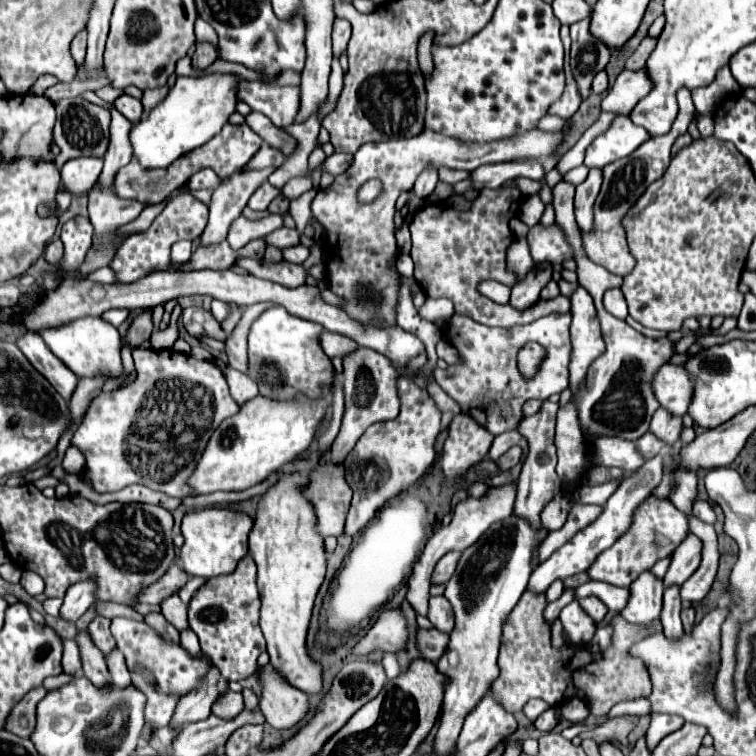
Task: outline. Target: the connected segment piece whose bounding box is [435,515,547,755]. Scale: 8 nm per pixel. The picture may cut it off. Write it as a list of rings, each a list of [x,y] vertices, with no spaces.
[[[511,515],[497,521],[479,537],[477,543],[463,551],[455,575],[445,585],[445,597],[453,605],[455,613],[455,631],[451,631],[451,643],[443,659],[437,661],[437,671],[447,677],[443,719],[435,737],[435,751],[439,755],[447,755],[453,749],[463,719],[499,677],[497,657],[503,625],[527,587],[527,579],[533,571],[533,551],[545,537],[547,529],[533,527],[525,517]]]

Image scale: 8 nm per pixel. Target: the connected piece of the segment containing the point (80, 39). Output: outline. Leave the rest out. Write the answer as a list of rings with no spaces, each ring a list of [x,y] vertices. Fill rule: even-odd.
[[[83,29],[77,33],[77,37],[71,43],[71,55],[77,61],[77,65],[85,59],[85,49],[87,49],[87,31]]]

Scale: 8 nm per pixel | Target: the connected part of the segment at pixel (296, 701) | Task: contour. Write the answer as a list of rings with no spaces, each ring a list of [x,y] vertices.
[[[271,665],[261,669],[263,693],[259,699],[259,707],[263,707],[263,715],[267,723],[275,729],[291,729],[309,713],[309,697],[303,691],[295,691],[295,687],[287,687],[283,679],[271,675]]]

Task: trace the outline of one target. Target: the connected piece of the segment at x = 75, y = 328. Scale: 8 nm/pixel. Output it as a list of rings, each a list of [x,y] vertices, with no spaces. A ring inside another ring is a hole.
[[[99,317],[75,319],[75,321],[67,323],[67,327],[45,329],[41,335],[43,335],[43,341],[47,343],[47,347],[77,377],[97,377],[97,375],[101,375],[105,379],[117,379],[117,377],[123,375],[123,363],[121,363],[121,355],[119,355],[123,339],[113,325],[103,323]]]

